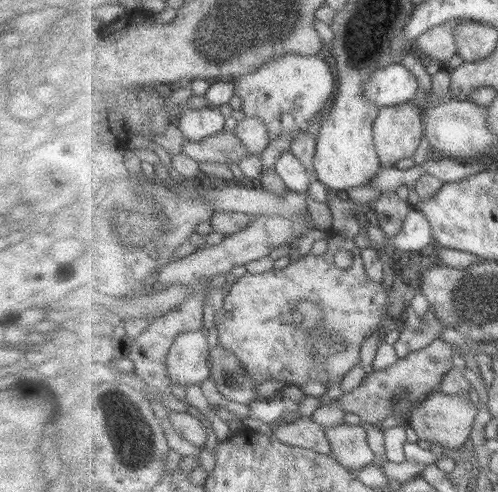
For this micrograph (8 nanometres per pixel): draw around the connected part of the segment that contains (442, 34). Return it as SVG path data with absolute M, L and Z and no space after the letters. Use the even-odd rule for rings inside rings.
M461 20L448 22L424 34L415 44L414 54L423 61L438 62L446 66L458 54L458 42L455 31Z

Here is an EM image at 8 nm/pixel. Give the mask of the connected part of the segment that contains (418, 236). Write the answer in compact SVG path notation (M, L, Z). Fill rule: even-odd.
M418 208L412 209L408 218L405 220L400 235L392 242L392 248L397 251L420 252L426 246L434 243L435 232L432 221L428 219L424 211Z

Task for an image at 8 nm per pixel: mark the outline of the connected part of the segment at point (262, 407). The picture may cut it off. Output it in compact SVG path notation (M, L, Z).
M275 395L272 398L259 398L251 404L249 416L259 418L264 422L275 427L276 424L283 422L283 419L289 415L296 415L300 410L300 402L286 398L281 395Z

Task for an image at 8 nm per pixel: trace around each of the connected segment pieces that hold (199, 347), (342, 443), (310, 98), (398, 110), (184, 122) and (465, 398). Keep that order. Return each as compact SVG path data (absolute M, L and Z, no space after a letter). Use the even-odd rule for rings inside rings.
M199 330L182 333L174 342L168 356L168 367L172 386L182 384L201 385L213 376L211 356L214 348L210 347L208 331Z
M345 422L325 428L333 447L333 457L352 472L360 472L376 462L376 453L369 444L369 433L358 425Z
M288 53L270 59L258 71L248 73L234 80L238 84L236 95L243 101L242 108L248 118L260 118L268 128L272 142L284 138L286 134L304 130L316 120L322 110L326 109L328 100L334 97L336 90L336 76L332 66L320 58Z
M409 101L401 106L381 108L374 124L376 150L380 155L383 166L395 167L400 160L412 158L422 144L425 135L424 112L415 102Z
M200 108L186 110L182 113L177 125L187 140L202 142L220 134L226 128L226 116L218 108Z
M437 390L434 394L426 396L420 404L416 404L408 422L413 426L415 432L418 432L422 441L429 441L438 446L442 445L446 451L454 455L460 446L465 446L471 441L479 409L470 400L470 392L450 396Z

